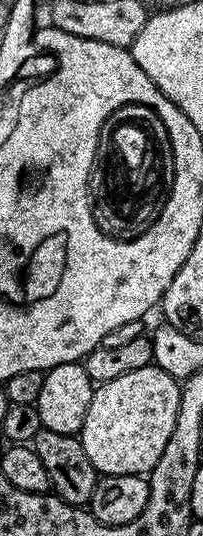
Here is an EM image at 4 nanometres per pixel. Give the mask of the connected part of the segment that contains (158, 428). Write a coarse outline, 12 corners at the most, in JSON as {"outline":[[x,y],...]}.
{"outline":[[153,363],[93,388],[97,474],[151,473],[180,386]]}

